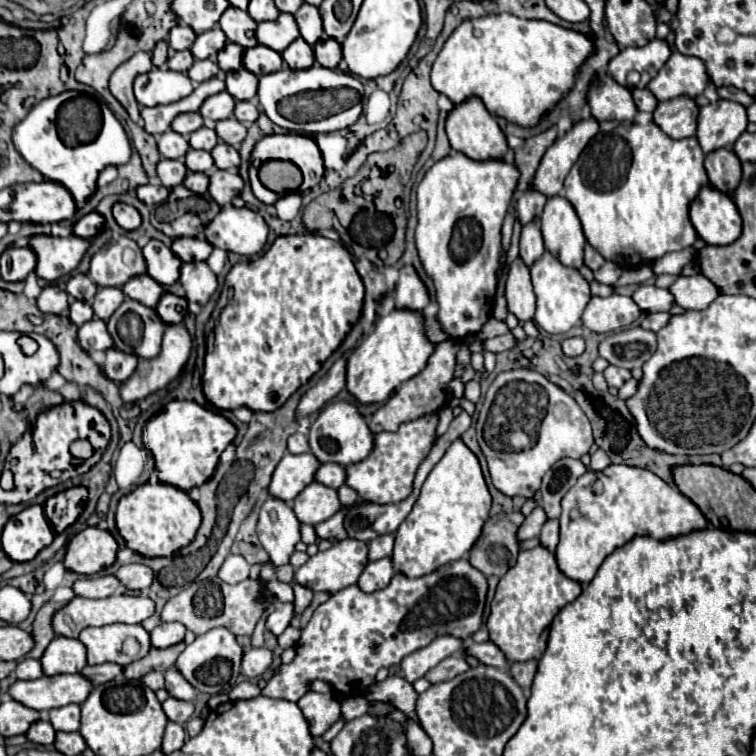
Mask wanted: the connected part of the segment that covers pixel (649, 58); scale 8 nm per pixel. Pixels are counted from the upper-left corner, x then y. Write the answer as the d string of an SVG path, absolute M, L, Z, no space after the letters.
M654 39L646 47L626 47L610 63L608 73L620 83L626 85L626 75L630 71L640 73L640 87L646 87L648 81L660 71L660 67L670 57L670 47L666 41Z

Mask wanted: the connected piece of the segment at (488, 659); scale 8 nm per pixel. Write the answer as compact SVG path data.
M492 641L470 643L468 647L464 647L464 653L476 657L484 665L492 665L492 667L498 667L498 669L506 669L508 667L508 661L506 661L504 653Z

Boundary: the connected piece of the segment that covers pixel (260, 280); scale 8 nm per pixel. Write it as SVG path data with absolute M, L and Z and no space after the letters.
M286 235L286 237L278 237L270 249L254 259L254 261L246 261L246 263L236 263L228 277L226 277L226 289L222 291L208 323L206 323L206 359L204 359L204 377L202 377L202 391L204 397L218 409L238 409L238 407L248 407L252 411L276 411L278 407L282 407L286 403L286 399L300 389L302 385L308 383L308 379L322 367L322 363L332 355L332 351L342 343L342 339L348 335L350 327L358 321L360 311L362 311L362 301L364 301L364 285L360 275L356 273L356 267L352 263L350 253L336 241L322 237L322 235Z

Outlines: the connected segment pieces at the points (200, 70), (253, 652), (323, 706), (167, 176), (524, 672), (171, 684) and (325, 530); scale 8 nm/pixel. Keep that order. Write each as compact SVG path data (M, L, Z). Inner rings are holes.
M196 59L194 65L188 69L188 77L194 81L194 83L202 83L206 79L212 79L212 77L220 77L222 75L222 69L218 69L218 63L212 61L212 59Z
M266 647L248 649L242 655L242 675L246 675L248 679L256 679L266 669L270 669L270 663L272 663L272 653Z
M322 693L304 695L298 701L298 707L302 709L310 725L312 737L320 737L340 719L340 701L334 695L322 695Z
M160 159L158 163L158 177L164 187L172 189L180 185L186 177L186 165L182 159Z
M524 661L524 663L510 663L508 667L508 673L514 677L514 681L524 689L526 697L530 695L530 685L534 681L534 675L536 675L536 667L538 663L536 661Z
M170 669L166 673L166 691L170 693L170 697L180 701L194 701L198 695L198 691L176 669Z
M342 509L342 511L338 511L334 517L330 517L330 519L322 521L322 523L318 523L318 525L314 527L316 535L318 535L320 539L336 539L336 541L346 539L346 531L344 531L344 515L346 515L346 511Z

